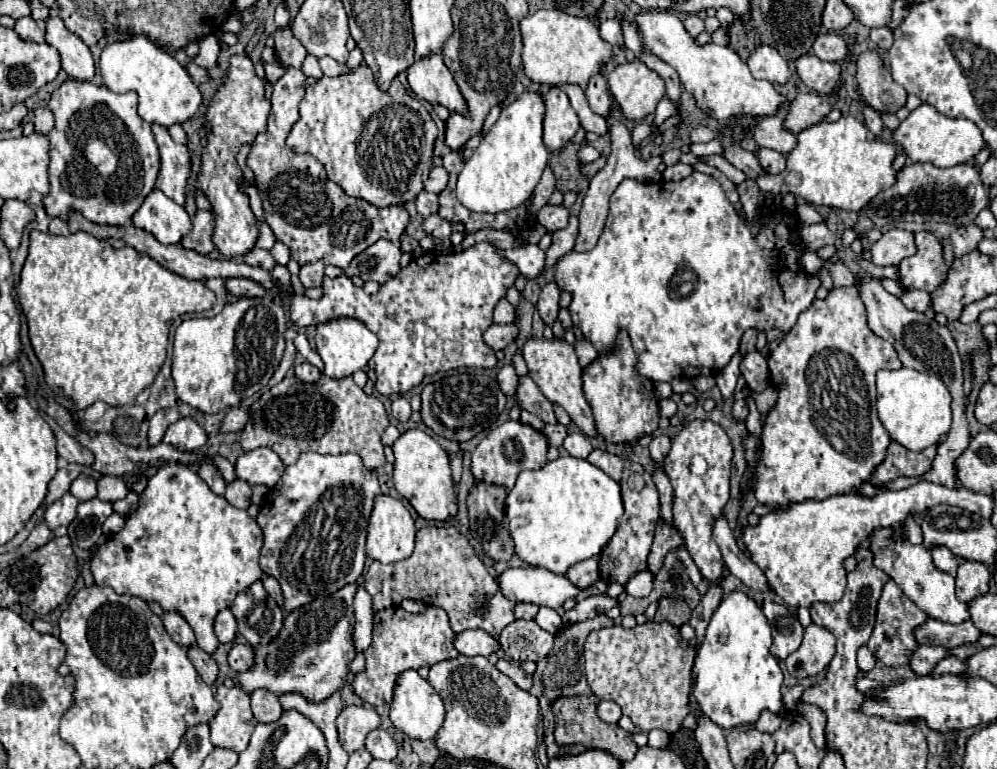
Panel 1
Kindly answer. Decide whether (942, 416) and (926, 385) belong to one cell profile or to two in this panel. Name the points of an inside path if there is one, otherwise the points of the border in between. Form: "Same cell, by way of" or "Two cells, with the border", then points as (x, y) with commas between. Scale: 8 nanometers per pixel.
Same cell, by way of (930, 403)

